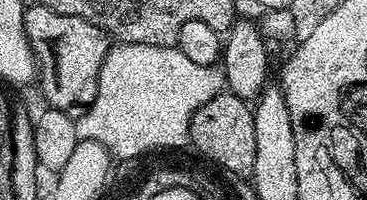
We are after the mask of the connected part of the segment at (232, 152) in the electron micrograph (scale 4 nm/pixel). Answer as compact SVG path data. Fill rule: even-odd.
M230 93L205 101L191 122L190 146L196 147L207 159L212 159L219 167L224 167L231 175L250 177L253 161L257 161L257 133L253 133L253 107L248 100Z

